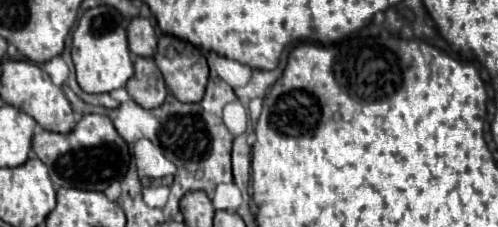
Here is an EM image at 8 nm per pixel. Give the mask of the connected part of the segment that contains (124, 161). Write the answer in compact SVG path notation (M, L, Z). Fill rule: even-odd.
M86 114L68 134L42 130L34 134L32 150L48 166L54 188L80 188L104 192L114 180L122 180L128 170L128 144L116 132L112 120L102 114Z

